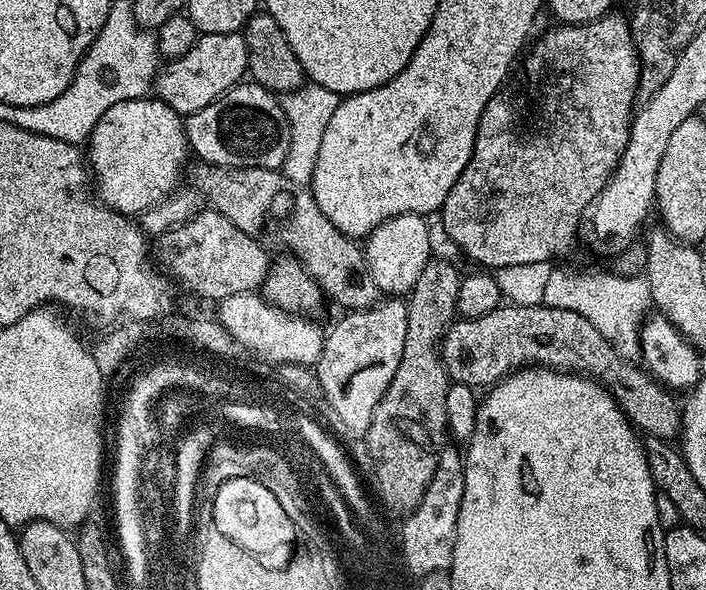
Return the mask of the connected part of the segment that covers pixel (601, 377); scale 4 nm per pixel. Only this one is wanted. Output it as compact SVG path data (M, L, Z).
M535 302L535 304L520 304L517 308L507 308L507 306L501 306L495 308L494 310L490 310L490 314L482 314L482 318L470 318L469 320L465 320L463 318L457 319L453 322L453 324L451 324L451 326L449 326L448 333L445 334L444 339L440 341L440 356L444 359L444 368L448 371L449 381L454 384L465 384L474 390L487 389L489 386L497 384L497 382L504 379L504 377L512 375L513 372L521 368L530 368L533 366L538 368L553 368L556 372L583 374L595 380L596 383L604 385L604 387L611 392L612 396L619 402L620 408L623 409L625 414L627 414L629 420L632 421L633 425L635 425L635 427L639 429L644 436L657 436L659 440L672 442L675 441L680 434L680 413L682 411L681 401L679 399L676 401L675 398L671 396L673 393L669 391L669 389L659 380L649 375L649 373L645 371L645 369L641 367L637 361L619 357L618 354L615 353L611 342L604 338L602 334L600 334L598 330L596 330L594 326L586 320L586 318L573 312L572 310L547 308L544 304Z

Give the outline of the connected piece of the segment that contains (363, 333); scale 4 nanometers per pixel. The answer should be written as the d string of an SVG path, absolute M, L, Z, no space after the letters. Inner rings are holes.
M384 298L370 308L357 308L343 313L344 317L331 329L327 329L322 354L314 366L314 380L320 383L320 392L332 412L352 432L363 434L368 431L370 418L374 418L374 410L378 402L382 402L382 394L390 386L394 373L398 371L398 362L402 362L402 346L406 346L406 314L408 305L400 298Z

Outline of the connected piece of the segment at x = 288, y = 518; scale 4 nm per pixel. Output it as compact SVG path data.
M234 477L217 490L213 500L213 520L216 530L227 535L241 550L246 550L257 562L268 564L274 570L287 568L298 546L297 527L290 512L282 510L277 498L250 477Z

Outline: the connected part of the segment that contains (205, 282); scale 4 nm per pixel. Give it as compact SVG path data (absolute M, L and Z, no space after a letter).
M211 210L191 216L185 224L159 237L157 244L160 245L157 248L155 245L154 252L160 255L159 267L186 291L213 302L230 298L230 294L257 291L263 285L270 263L267 247L250 238L250 234L242 234L230 218Z

